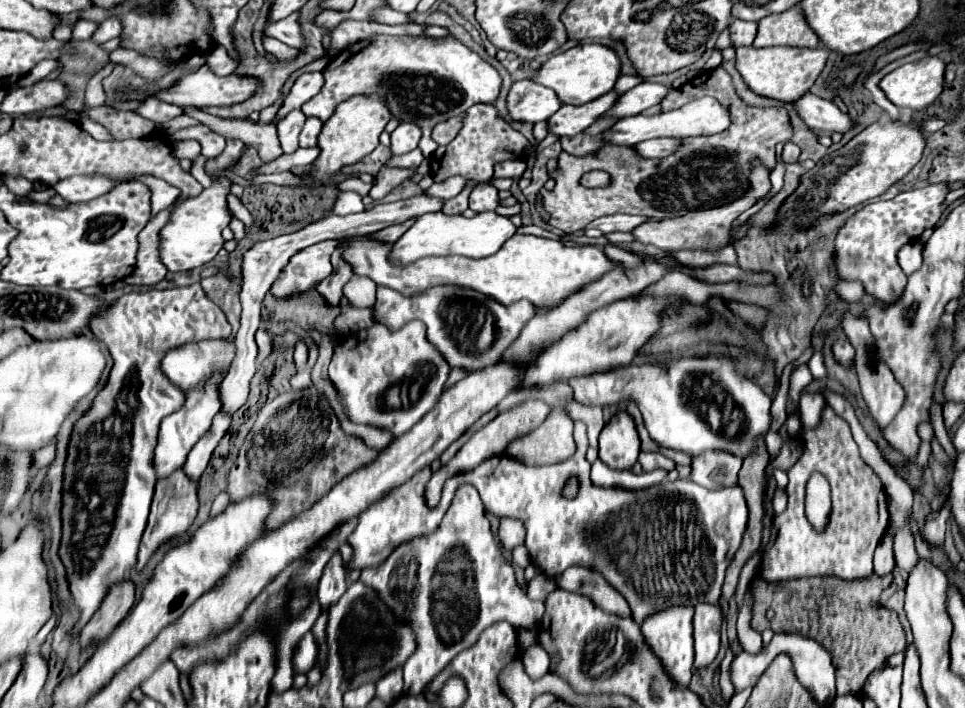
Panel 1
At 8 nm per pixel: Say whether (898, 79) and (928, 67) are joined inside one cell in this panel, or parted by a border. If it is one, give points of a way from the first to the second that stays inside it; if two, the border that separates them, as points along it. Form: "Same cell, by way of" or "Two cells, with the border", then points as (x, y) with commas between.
Same cell, by way of (910, 84)

